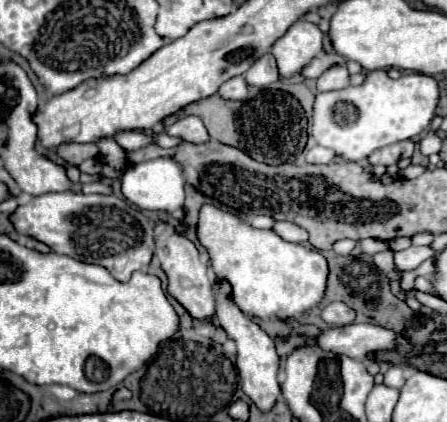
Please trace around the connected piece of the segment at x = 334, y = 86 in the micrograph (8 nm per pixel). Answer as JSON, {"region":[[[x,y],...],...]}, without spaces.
{"region":[[[344,65],[330,67],[324,75],[318,77],[318,91],[338,91],[350,85],[350,73]]]}

